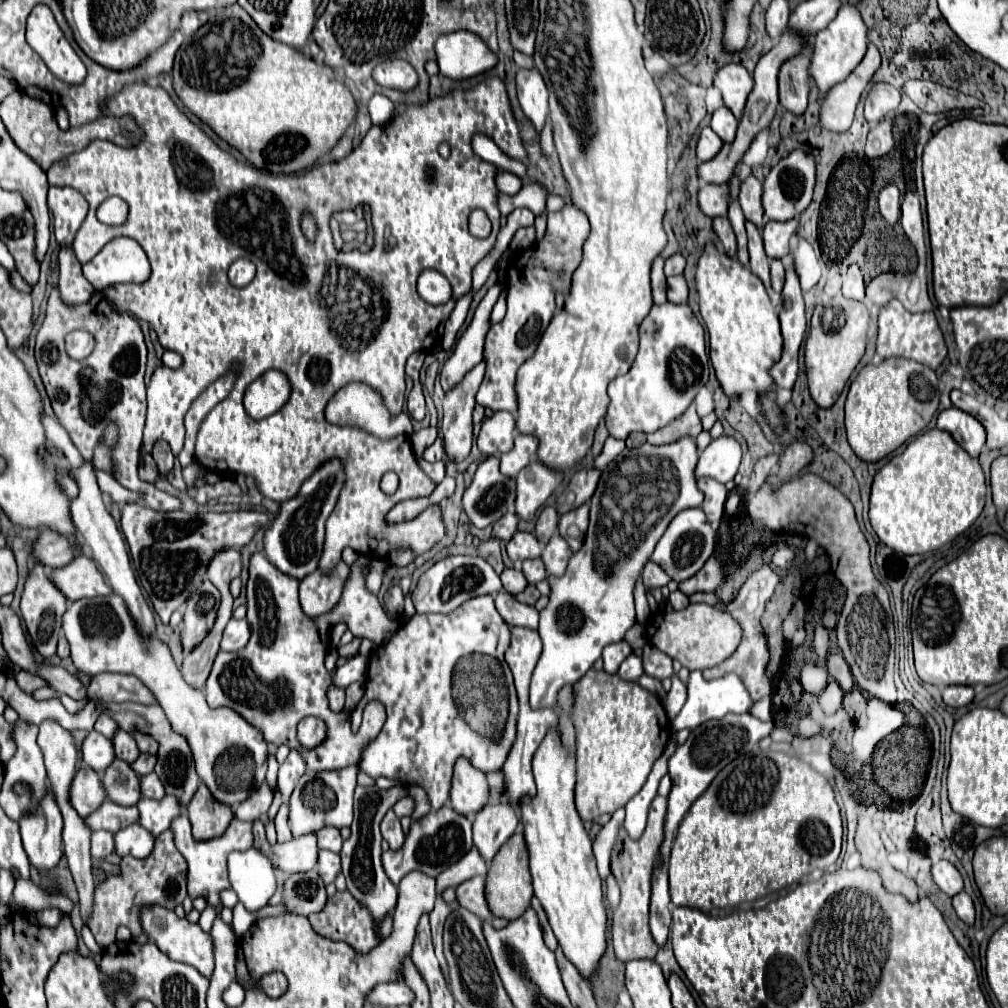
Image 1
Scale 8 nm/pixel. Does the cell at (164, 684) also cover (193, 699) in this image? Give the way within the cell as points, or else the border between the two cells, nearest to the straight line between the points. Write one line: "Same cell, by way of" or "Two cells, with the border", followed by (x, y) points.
Same cell, by way of (164, 680)

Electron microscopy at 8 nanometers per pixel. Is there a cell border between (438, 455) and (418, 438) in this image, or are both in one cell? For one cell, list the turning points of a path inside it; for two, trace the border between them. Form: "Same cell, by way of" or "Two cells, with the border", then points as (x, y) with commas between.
Two cells, with the border (423, 458), (424, 451), (428, 447), (430, 447), (432, 443), (434, 443), (434, 441), (437, 439), (437, 434), (439, 432)

